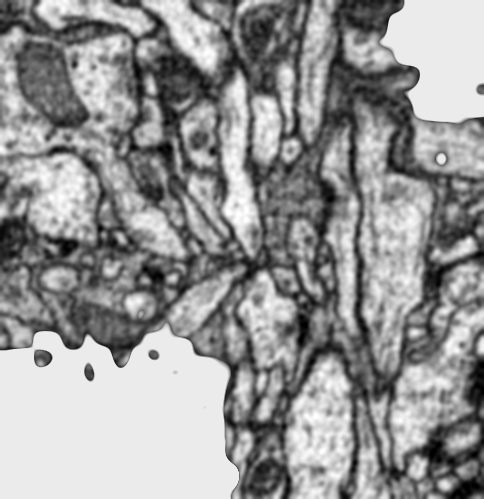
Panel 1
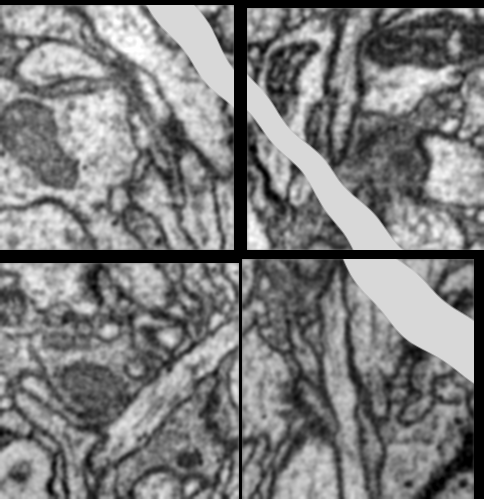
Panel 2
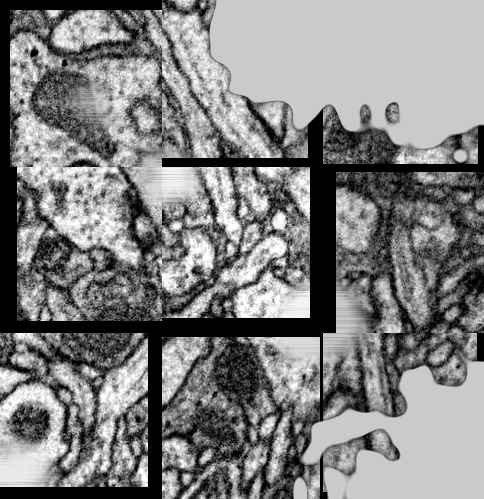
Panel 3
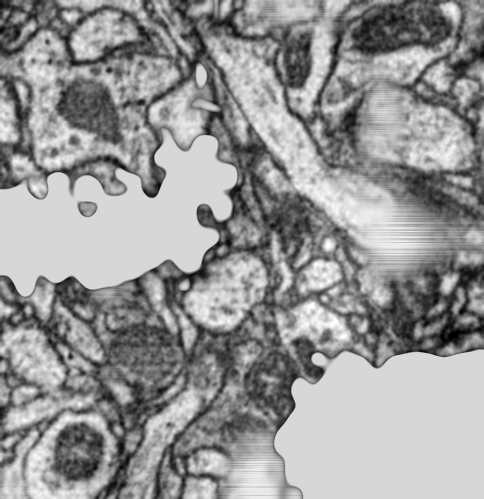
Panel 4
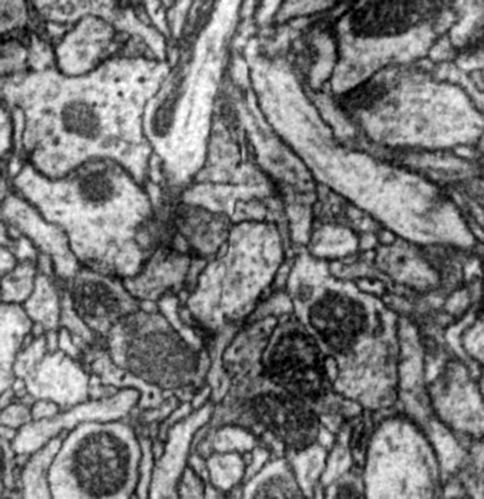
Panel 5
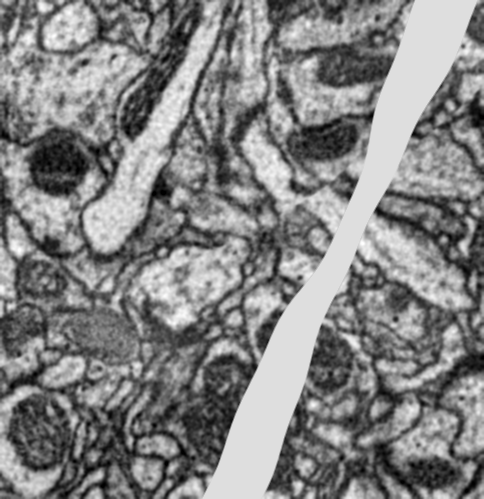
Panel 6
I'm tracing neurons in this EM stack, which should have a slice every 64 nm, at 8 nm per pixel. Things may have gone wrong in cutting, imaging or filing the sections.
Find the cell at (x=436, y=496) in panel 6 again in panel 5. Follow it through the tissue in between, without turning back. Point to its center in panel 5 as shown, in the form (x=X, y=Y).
(x=459, y=403)

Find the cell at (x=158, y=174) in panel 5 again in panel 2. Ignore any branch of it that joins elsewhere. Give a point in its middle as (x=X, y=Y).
(x=120, y=201)

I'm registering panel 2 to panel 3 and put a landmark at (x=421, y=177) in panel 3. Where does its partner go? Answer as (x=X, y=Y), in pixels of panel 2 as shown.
(x=419, y=191)

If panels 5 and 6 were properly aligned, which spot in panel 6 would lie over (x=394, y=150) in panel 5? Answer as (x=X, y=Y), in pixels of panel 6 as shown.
(x=397, y=199)

